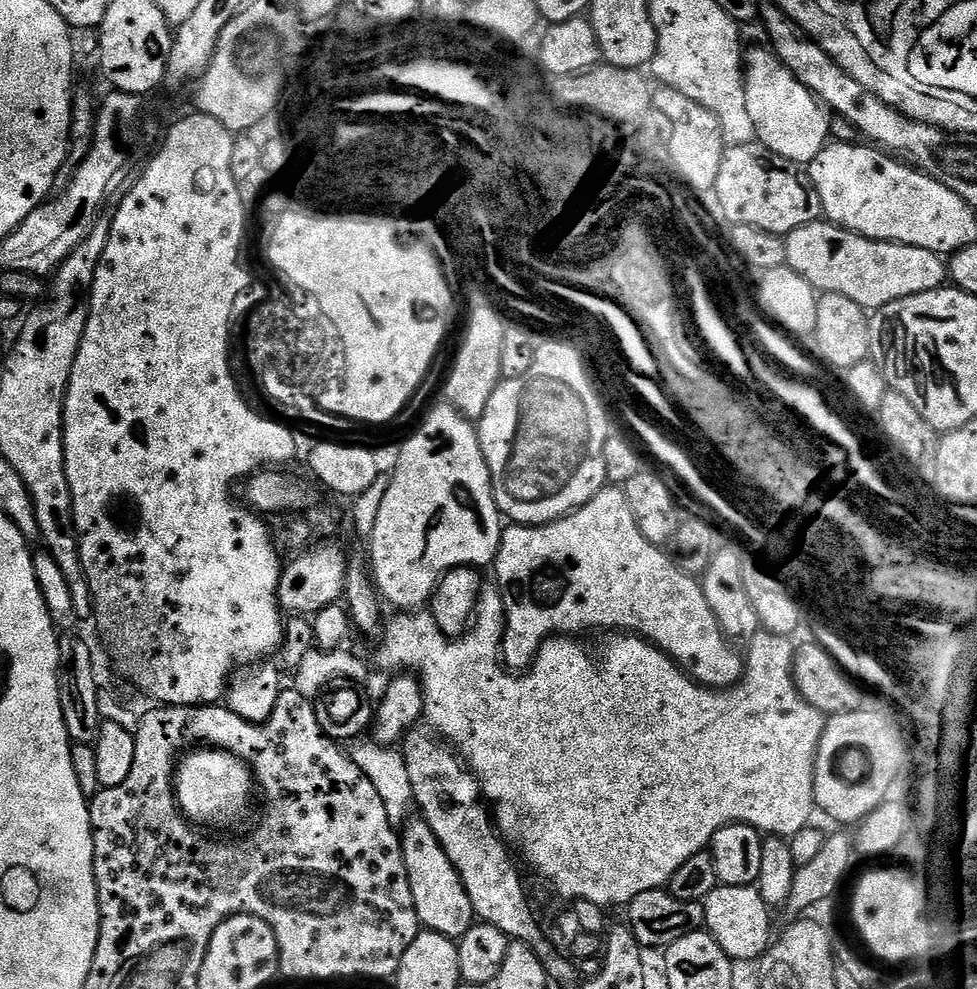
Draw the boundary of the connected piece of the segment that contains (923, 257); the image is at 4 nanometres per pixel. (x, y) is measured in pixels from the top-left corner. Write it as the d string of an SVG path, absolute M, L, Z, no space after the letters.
M831 222L798 226L798 230L788 233L786 258L787 267L806 278L817 293L842 294L865 310L875 310L914 294L943 288L946 284L946 260L941 253L871 240Z

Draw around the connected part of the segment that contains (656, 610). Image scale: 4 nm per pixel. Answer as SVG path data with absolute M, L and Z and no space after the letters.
M604 487L590 502L551 524L503 529L494 561L495 583L504 595L504 638L500 641L503 663L512 670L527 670L544 641L553 634L575 637L580 634L576 632L591 628L612 628L608 630L643 636L705 688L727 690L739 684L745 657L732 649L733 641L718 626L701 581L685 572L661 545L646 539L638 530L638 522L634 522L634 514L630 514L623 487L612 487Z

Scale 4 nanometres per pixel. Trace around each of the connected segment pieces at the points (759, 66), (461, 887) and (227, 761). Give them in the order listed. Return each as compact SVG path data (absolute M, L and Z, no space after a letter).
M771 47L747 49L743 57L744 67L744 89L746 90L746 111L750 114L751 121L754 122L756 140L769 148L774 154L786 158L790 162L801 166L807 166L811 160L818 158L821 150L828 147L830 143L830 116L824 106L816 99L790 70L786 70L783 62L776 57Z
M419 814L404 821L400 832L400 845L402 846L402 858L406 862L406 878L410 878L410 890L414 893L414 910L418 910L421 929L437 932L446 938L459 941L460 937L466 934L466 930L472 928L474 913L470 894L466 894L466 886L458 874L454 862L450 862L446 850L442 850L442 846L438 842L434 830L430 830L424 817Z
M201 747L189 751L179 761L174 783L176 803L181 813L193 825L205 829L228 828L231 824L238 823L252 804L252 792L254 796L252 769L233 752L223 752L220 748Z

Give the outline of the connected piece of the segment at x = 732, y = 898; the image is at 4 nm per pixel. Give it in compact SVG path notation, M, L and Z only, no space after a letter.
M720 884L702 901L704 906L704 928L722 946L722 950L730 959L755 960L768 951L773 939L772 916L770 905L764 901L760 889L746 886L726 886Z

